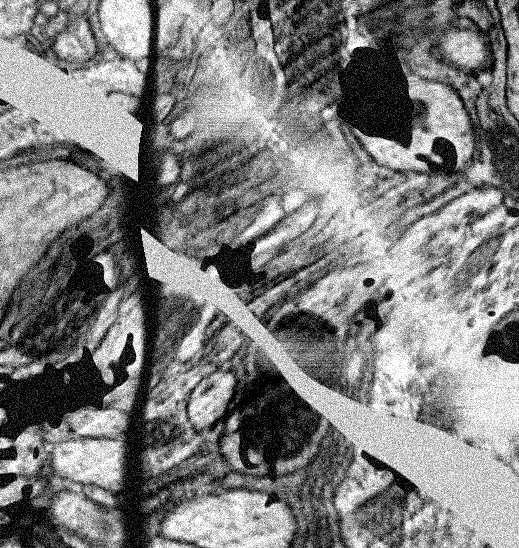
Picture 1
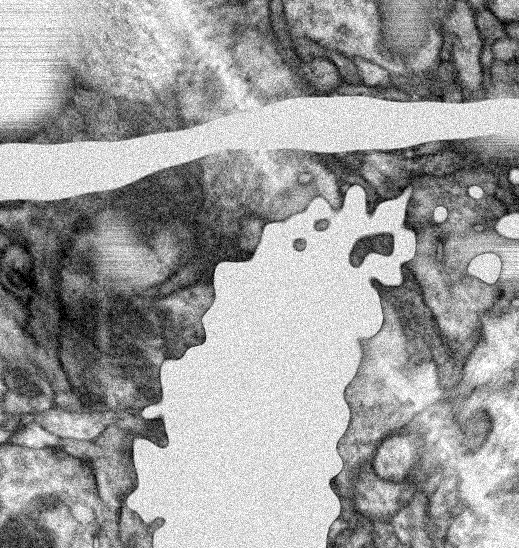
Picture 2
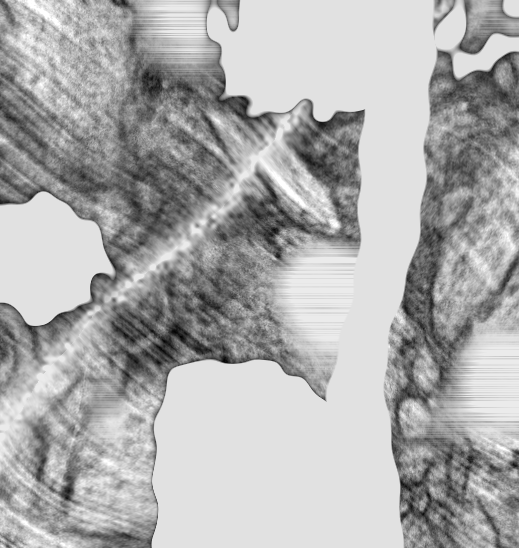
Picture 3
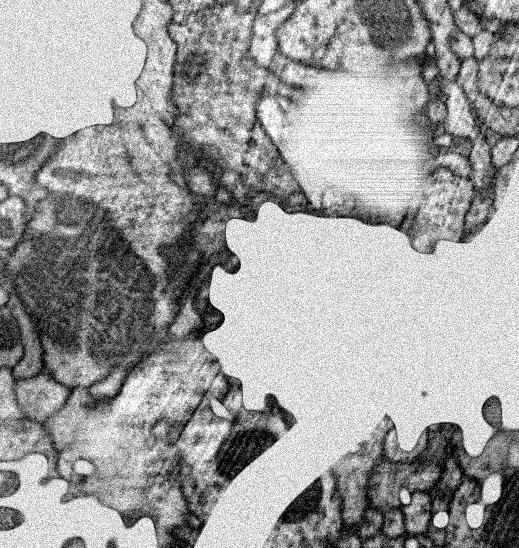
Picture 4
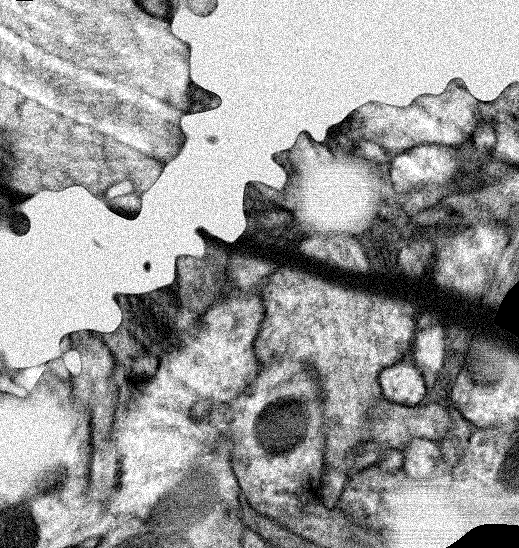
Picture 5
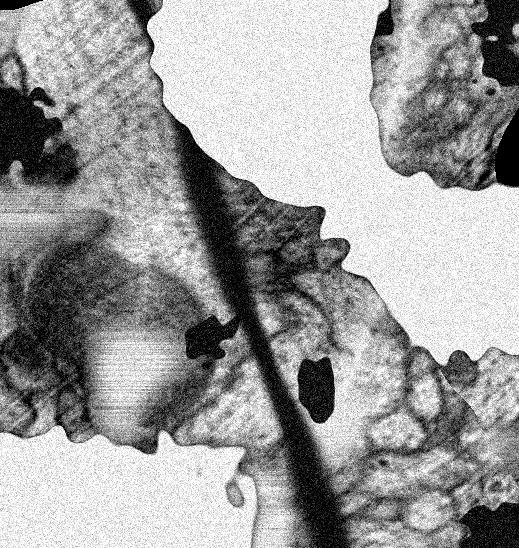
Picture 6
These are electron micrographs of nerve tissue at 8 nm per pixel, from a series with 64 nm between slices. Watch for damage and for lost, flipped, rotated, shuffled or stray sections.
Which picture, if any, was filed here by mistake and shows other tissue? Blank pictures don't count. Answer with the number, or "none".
1

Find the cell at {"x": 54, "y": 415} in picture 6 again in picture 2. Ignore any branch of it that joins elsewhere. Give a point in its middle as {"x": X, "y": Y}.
{"x": 33, "y": 436}

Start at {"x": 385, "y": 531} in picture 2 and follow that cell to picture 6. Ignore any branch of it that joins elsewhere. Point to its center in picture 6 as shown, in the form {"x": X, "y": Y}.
{"x": 388, "y": 509}

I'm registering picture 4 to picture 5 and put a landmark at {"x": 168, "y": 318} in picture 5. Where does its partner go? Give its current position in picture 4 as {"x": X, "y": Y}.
{"x": 141, "y": 343}

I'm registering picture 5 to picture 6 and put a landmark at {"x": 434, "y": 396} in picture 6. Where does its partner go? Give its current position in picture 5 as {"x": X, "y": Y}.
{"x": 436, "y": 354}

